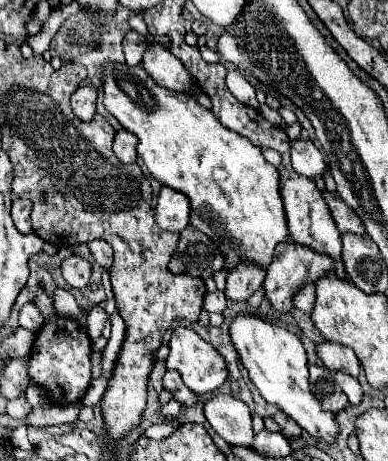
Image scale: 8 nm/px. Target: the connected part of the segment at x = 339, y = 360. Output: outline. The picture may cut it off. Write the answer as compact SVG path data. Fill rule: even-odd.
M326 341L326 343L316 345L316 353L318 353L318 357L322 359L322 363L328 369L332 369L332 371L344 371L344 373L348 373L352 377L358 377L358 373L360 373L360 361L358 361L358 357L354 355L352 349L346 349L344 345Z

